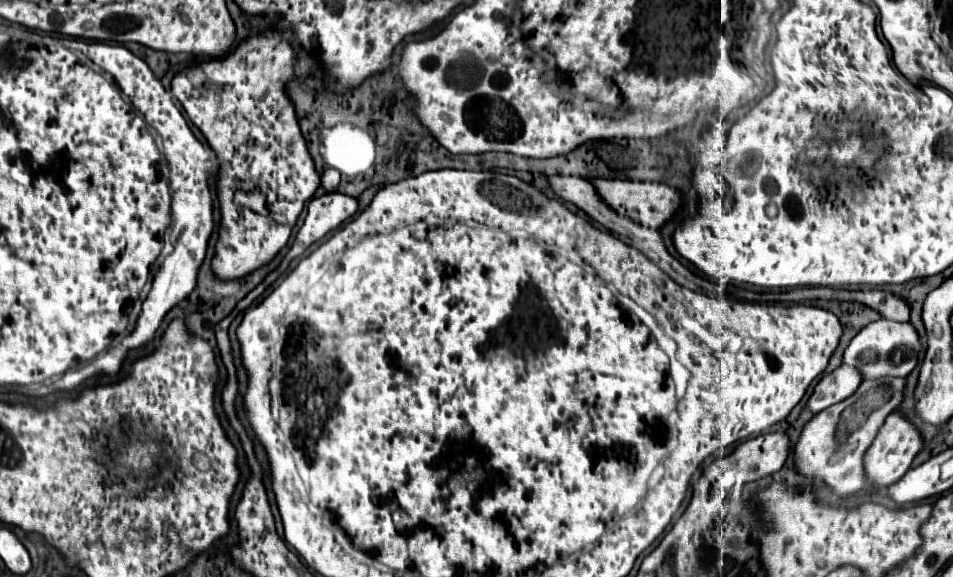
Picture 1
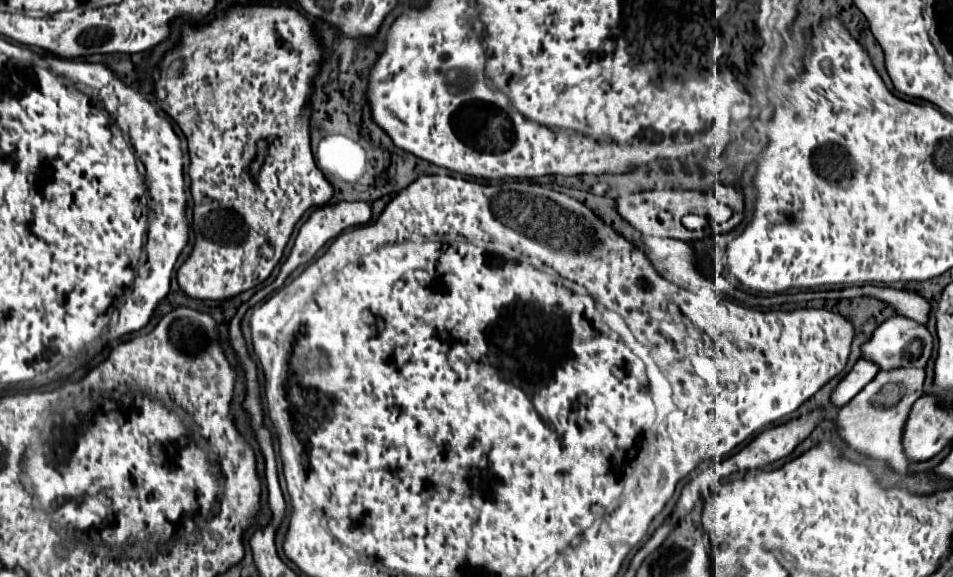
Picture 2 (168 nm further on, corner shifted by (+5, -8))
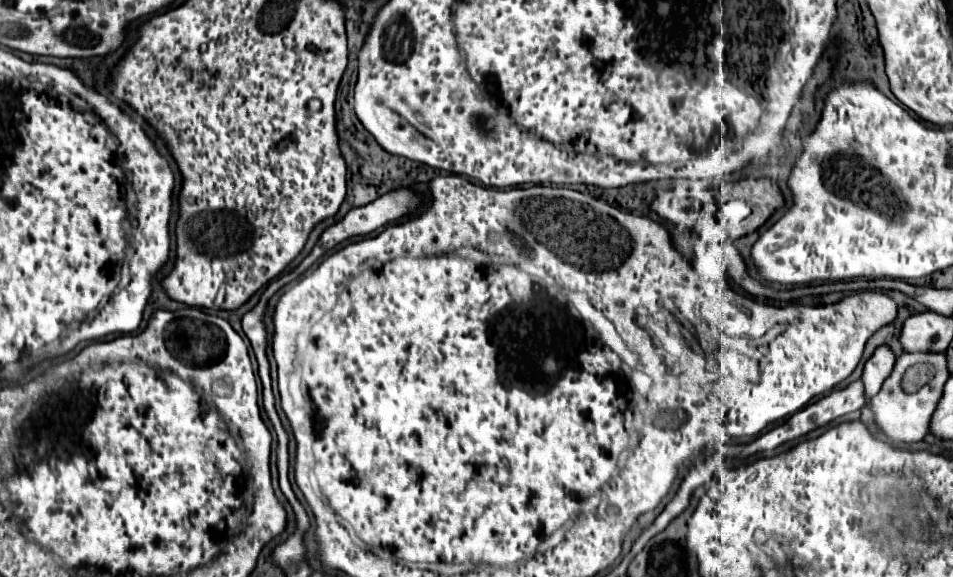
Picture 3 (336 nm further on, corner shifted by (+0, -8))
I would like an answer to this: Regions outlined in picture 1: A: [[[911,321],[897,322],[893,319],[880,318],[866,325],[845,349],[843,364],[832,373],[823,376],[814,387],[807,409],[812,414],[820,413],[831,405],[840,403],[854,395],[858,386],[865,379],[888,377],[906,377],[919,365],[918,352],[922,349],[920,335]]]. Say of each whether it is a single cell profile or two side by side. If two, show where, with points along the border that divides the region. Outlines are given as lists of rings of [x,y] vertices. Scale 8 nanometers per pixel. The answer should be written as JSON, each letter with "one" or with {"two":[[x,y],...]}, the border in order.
{"A":{"two":[[843,364],[847,363],[854,366],[863,379]]}}

